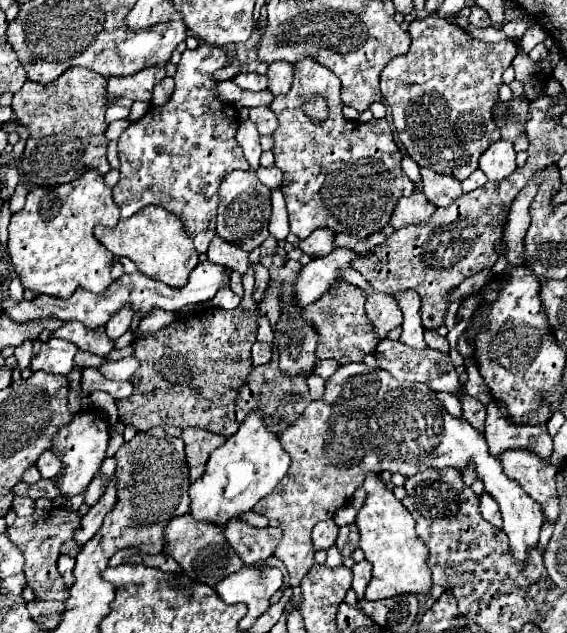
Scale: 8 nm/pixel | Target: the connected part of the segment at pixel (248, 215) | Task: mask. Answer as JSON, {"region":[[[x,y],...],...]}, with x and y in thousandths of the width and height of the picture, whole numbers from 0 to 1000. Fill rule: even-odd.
{"region":[[[413,269],[395,278],[388,291],[388,322],[384,322],[384,357],[381,367],[388,376],[420,385],[427,395],[444,398],[473,376],[473,351],[476,351],[476,297],[466,294],[451,272]]]}

